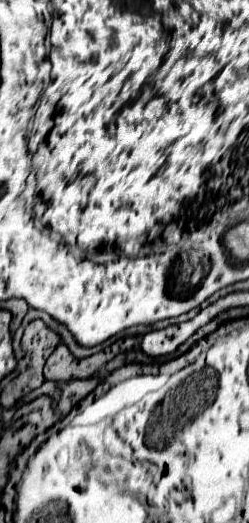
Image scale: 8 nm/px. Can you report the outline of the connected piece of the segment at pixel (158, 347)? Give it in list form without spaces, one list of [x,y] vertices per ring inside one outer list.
[[[196,319],[180,323],[180,325],[170,325],[160,331],[150,331],[142,339],[142,351],[150,357],[158,355],[170,355],[174,353],[196,329]]]

